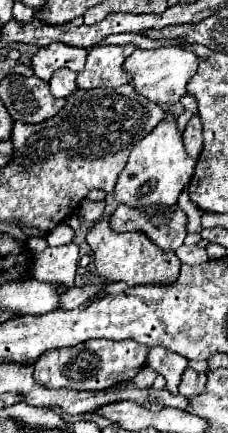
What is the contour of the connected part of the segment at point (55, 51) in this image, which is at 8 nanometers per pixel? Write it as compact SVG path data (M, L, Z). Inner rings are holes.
M50 44L50 46L44 46L40 48L34 58L32 58L32 70L38 78L42 80L50 80L54 70L66 66L74 72L82 70L84 68L84 62L86 62L86 54L88 50L86 48L76 48L76 46L68 46L68 44Z

